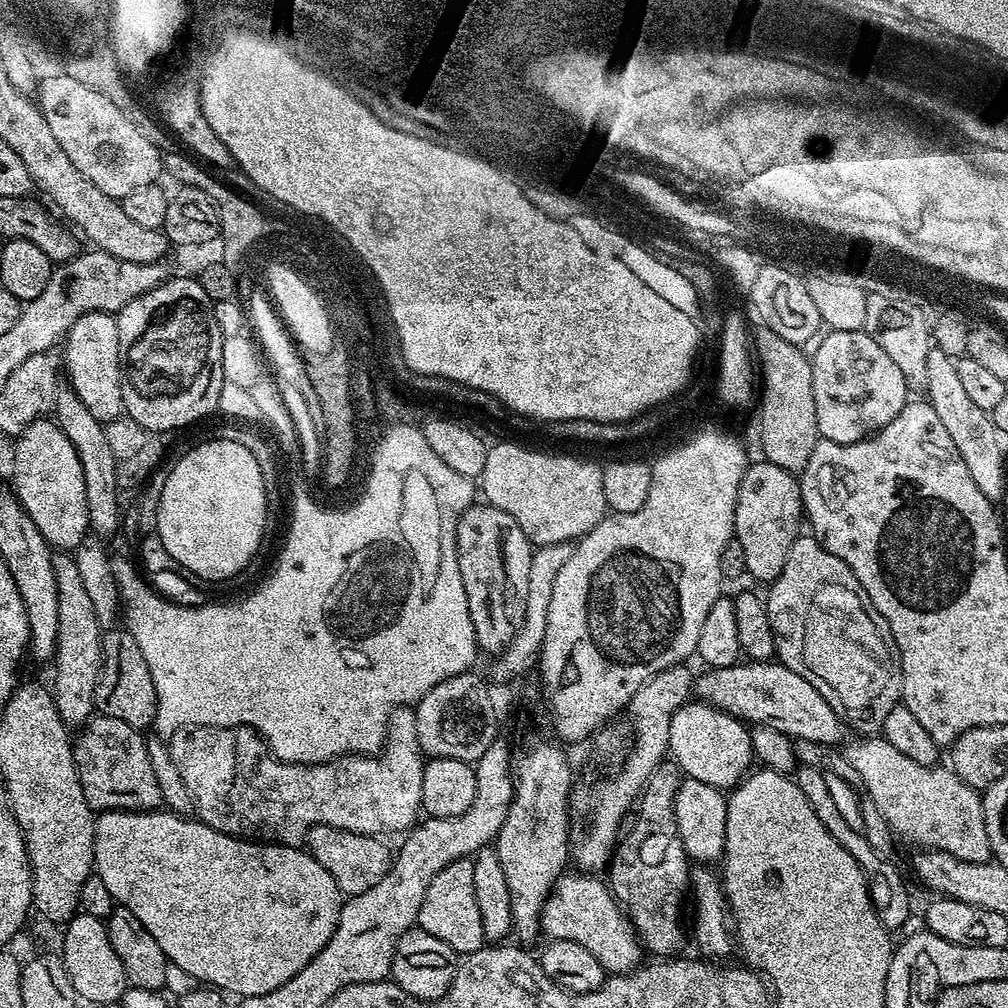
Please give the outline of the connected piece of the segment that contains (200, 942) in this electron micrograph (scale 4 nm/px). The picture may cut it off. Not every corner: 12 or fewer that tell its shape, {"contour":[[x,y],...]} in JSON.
{"contour":[[99,813],[94,872],[169,964],[270,994],[330,942],[303,847]]}

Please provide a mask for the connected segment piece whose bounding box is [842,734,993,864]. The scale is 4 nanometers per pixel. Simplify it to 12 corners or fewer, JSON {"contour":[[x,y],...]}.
{"contour":[[879,735],[843,752],[897,837],[993,859],[981,793]]}

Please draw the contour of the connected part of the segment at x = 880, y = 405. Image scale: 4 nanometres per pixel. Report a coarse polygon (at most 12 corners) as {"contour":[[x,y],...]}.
{"contour":[[863,332],[811,353],[821,437],[853,444],[910,400]]}

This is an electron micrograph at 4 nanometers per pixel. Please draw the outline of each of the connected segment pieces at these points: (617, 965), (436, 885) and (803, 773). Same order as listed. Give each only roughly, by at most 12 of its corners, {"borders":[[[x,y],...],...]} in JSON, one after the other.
{"borders":[[[565,874],[540,915],[605,973],[641,967],[639,935],[596,874]],[[471,859],[434,874],[416,924],[458,954],[485,947]],[[797,767],[814,814],[870,881],[878,922],[900,928],[912,900],[891,859],[844,817],[829,777]]]}

